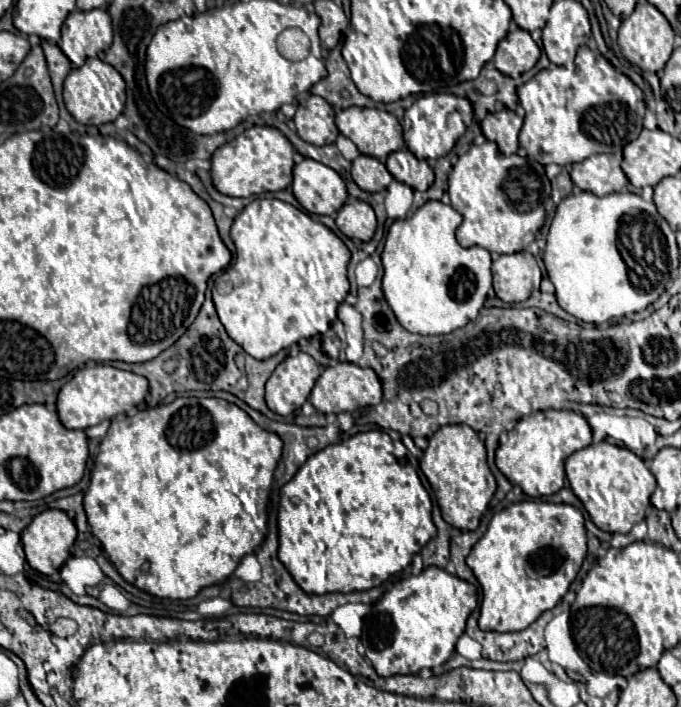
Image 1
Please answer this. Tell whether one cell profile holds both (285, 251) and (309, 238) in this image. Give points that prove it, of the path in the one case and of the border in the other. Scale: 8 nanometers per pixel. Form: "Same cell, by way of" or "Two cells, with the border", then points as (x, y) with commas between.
Same cell, by way of (297, 246)

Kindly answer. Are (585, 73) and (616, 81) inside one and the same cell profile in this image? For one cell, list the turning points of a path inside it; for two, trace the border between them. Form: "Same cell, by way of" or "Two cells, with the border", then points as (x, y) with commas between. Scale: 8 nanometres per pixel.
Same cell, by way of (604, 82)

